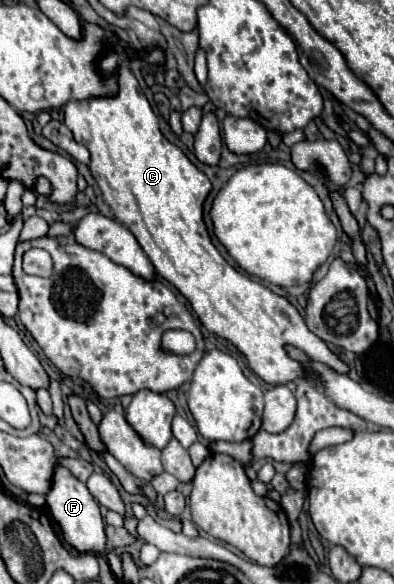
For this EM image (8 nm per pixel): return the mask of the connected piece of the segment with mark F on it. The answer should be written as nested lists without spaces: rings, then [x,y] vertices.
[[[56,468],[52,492],[48,492],[48,496],[46,496],[46,504],[50,508],[52,518],[58,522],[66,544],[70,544],[76,552],[80,552],[80,554],[86,554],[86,552],[102,554],[106,550],[108,536],[106,536],[106,530],[104,530],[100,506],[96,504],[94,496],[86,488],[86,484],[76,480],[66,468]]]

